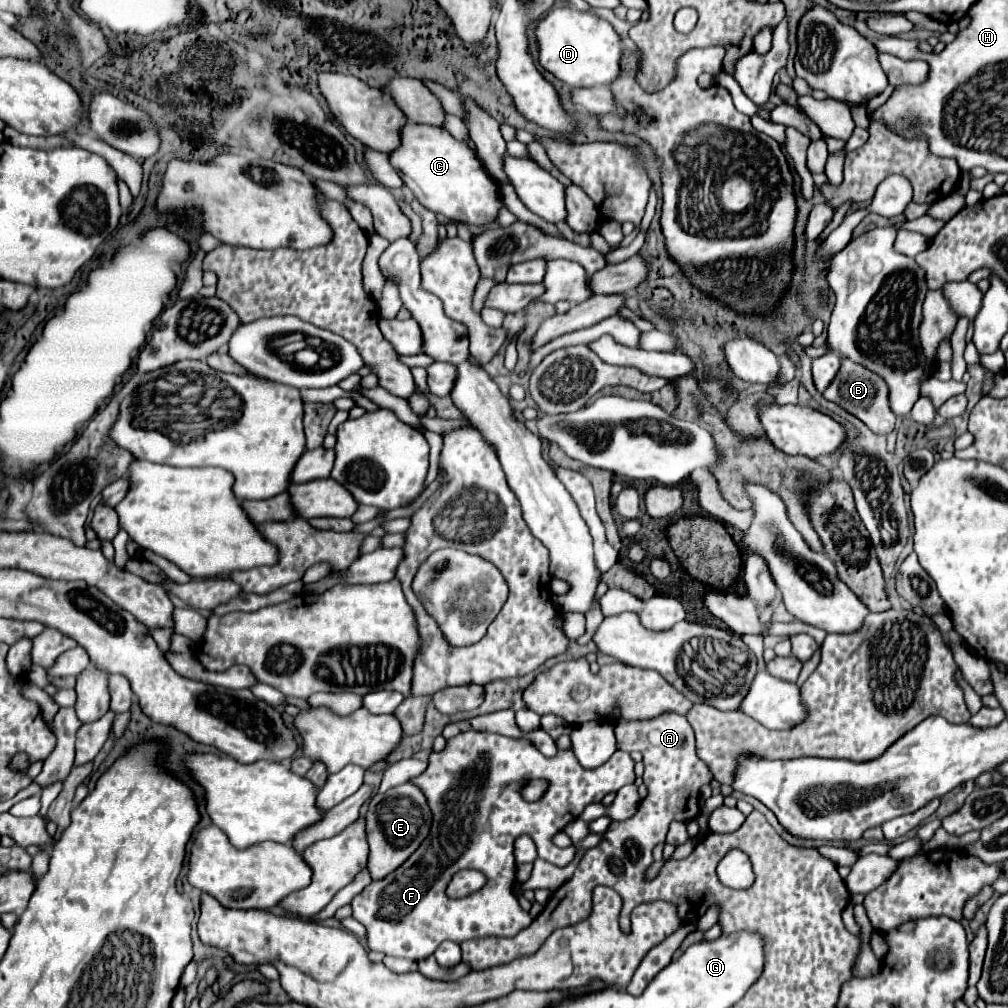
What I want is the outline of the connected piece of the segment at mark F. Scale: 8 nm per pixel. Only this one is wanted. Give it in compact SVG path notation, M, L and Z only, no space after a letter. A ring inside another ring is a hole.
M465 731L451 737L443 751L439 753L433 751L429 755L427 769L419 777L411 779L413 785L417 785L427 797L427 803L433 813L431 831L427 839L397 871L387 875L387 879L369 883L351 901L353 917L367 929L369 951L377 951L391 957L403 957L411 961L421 961L433 955L435 949L447 939L461 943L467 939L491 937L491 935L513 937L519 931L523 931L533 921L533 917L519 907L517 897L513 895L513 883L515 883L513 843L515 839L519 835L529 835L535 841L535 845L537 843L538 858L559 867L567 867L575 857L575 846L561 849L553 845L551 841L553 835L563 831L571 821L575 821L589 803L597 803L607 793L619 791L623 785L633 783L635 781L633 765L635 761L625 751L615 751L613 757L597 769L583 769L577 763L577 757L573 755L571 749L557 751L555 757L545 757L541 755L541 751L535 749L533 743L525 739L511 739L497 733ZM531 779L545 779L549 783L545 795L535 803L527 803L519 793L519 789ZM461 869L481 871L487 883L479 891L463 899L449 899L445 895L445 887L451 881L451 877Z

